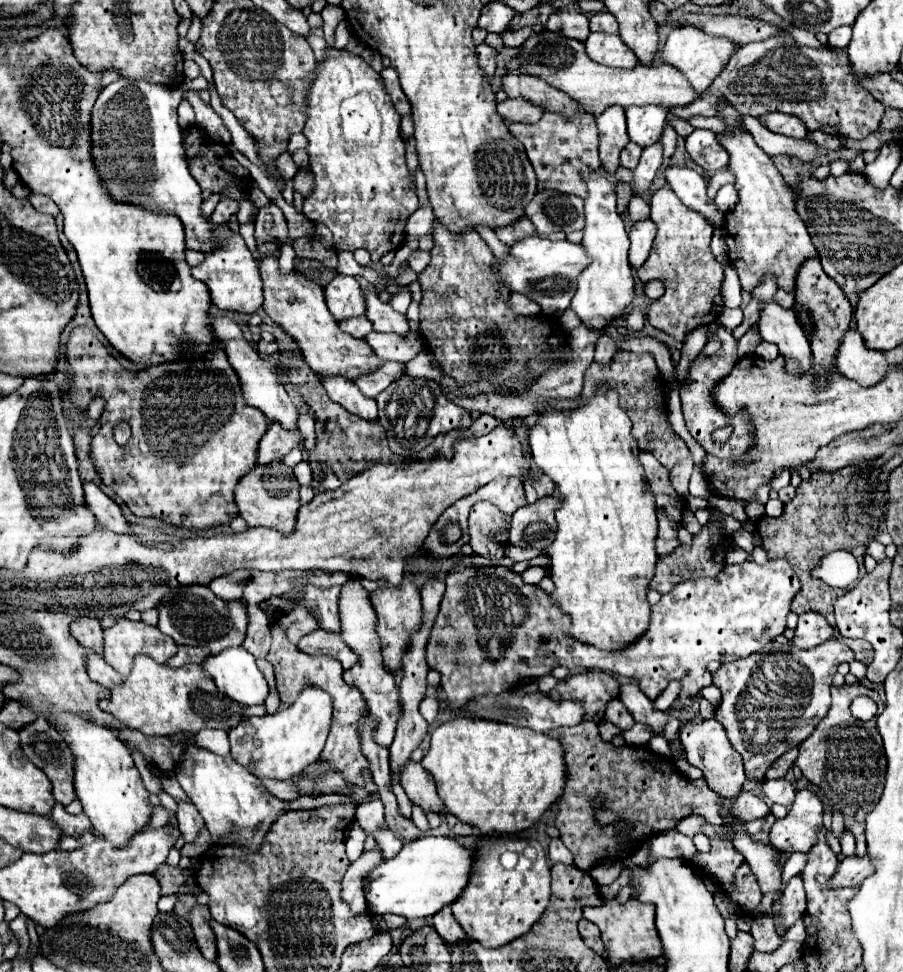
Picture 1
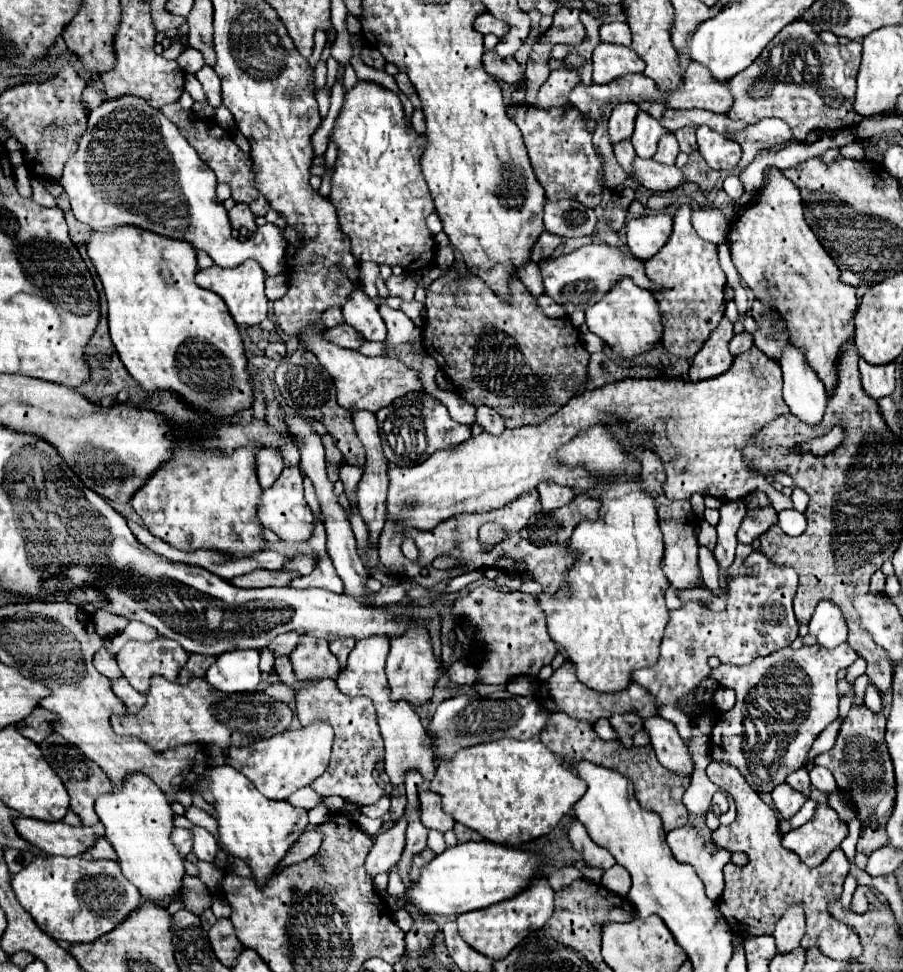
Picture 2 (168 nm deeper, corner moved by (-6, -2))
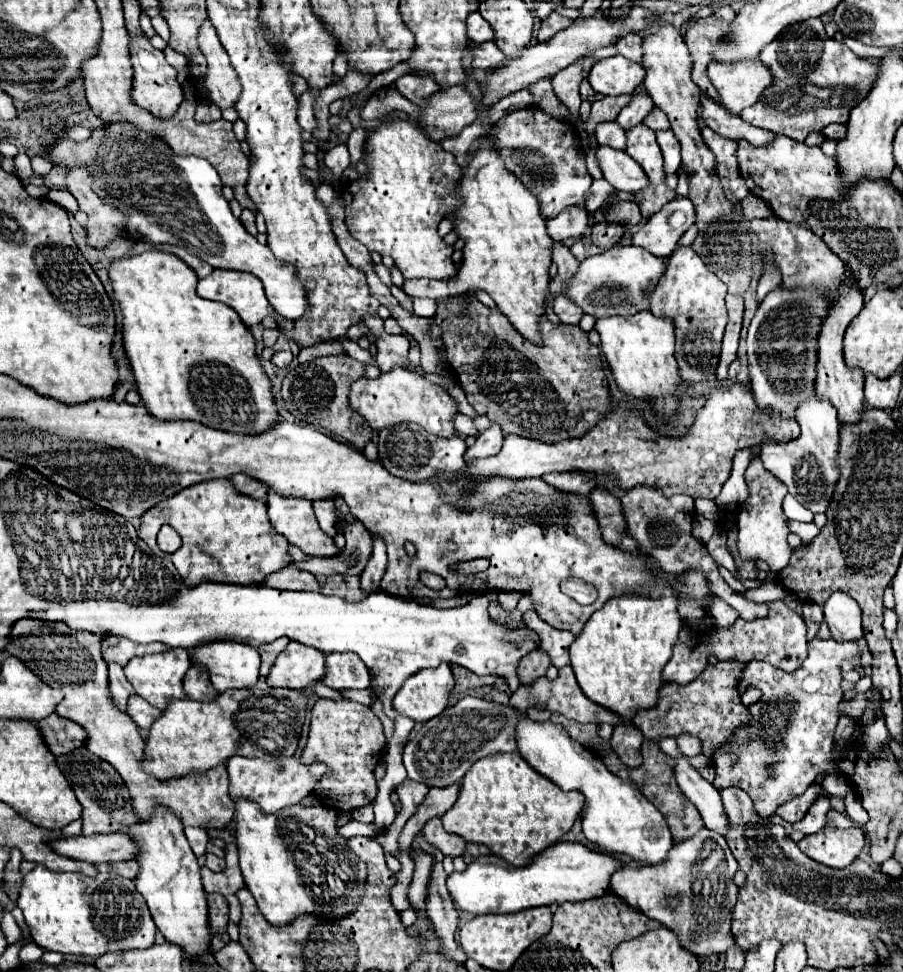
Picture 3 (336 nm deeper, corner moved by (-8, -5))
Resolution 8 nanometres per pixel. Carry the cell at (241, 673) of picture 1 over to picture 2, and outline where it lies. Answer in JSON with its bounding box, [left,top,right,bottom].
[206,650,260,692]

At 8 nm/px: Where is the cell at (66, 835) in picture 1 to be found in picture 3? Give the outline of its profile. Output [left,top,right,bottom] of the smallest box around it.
[110,859,138,879]

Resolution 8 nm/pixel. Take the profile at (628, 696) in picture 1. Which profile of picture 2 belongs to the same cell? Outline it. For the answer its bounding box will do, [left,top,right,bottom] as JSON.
[644,716,694,778]

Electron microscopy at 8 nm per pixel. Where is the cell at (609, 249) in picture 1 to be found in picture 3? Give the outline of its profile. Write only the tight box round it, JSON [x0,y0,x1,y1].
[594,309,680,415]

